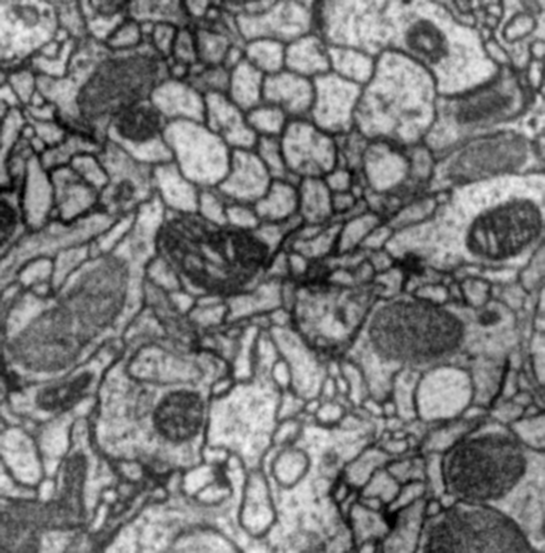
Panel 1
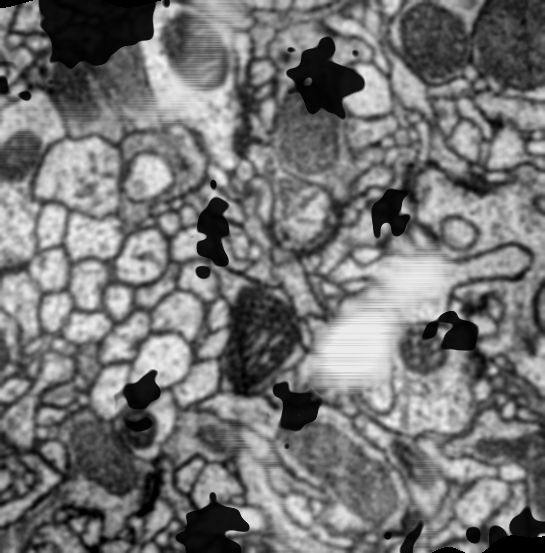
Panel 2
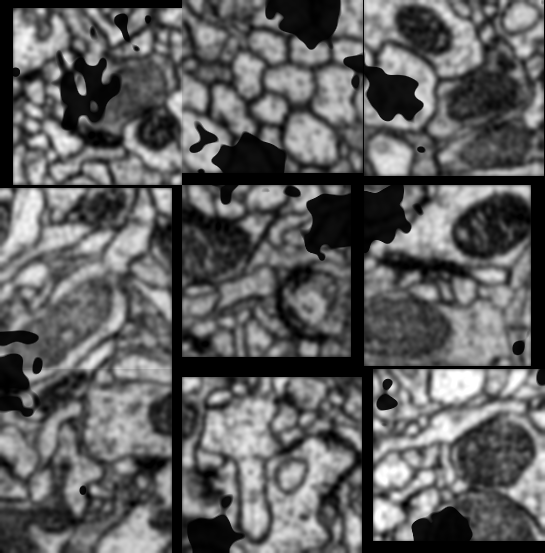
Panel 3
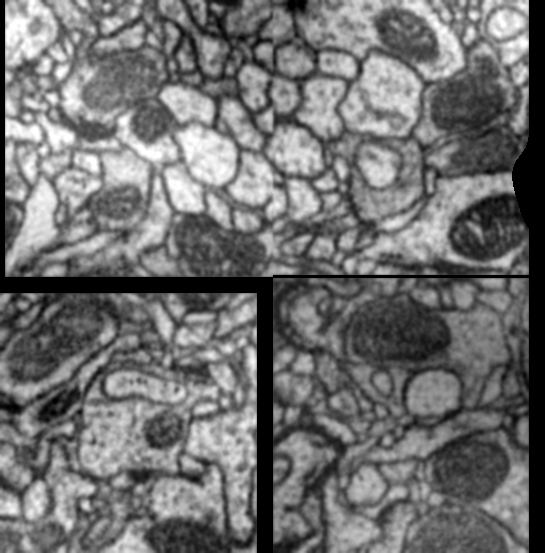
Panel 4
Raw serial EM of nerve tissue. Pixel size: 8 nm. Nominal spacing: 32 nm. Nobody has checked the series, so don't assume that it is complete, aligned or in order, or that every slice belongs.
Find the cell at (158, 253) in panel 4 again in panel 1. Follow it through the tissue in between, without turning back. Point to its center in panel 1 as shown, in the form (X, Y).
(159, 272)

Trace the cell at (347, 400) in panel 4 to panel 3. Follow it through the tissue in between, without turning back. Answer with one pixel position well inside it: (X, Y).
(357, 407)

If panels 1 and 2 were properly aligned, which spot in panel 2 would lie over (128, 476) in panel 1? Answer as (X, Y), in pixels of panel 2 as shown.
(489, 393)

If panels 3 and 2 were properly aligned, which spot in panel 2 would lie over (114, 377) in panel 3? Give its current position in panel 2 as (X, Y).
(393, 410)

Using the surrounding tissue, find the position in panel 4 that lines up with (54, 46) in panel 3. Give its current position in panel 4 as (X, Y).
(46, 38)

